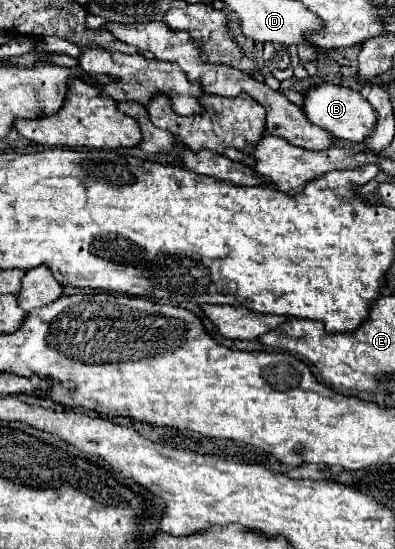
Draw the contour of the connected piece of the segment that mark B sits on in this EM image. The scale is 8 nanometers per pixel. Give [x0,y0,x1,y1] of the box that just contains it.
[305,84,377,144]

